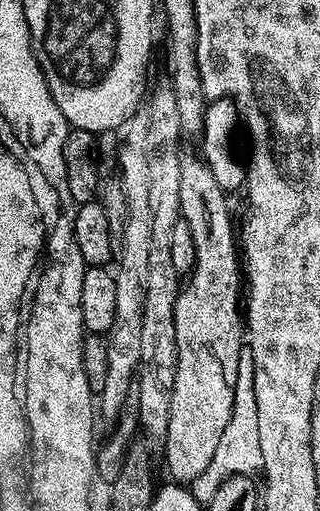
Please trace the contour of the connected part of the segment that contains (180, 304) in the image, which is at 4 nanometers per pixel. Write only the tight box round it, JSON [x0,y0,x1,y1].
[163,155,243,486]

